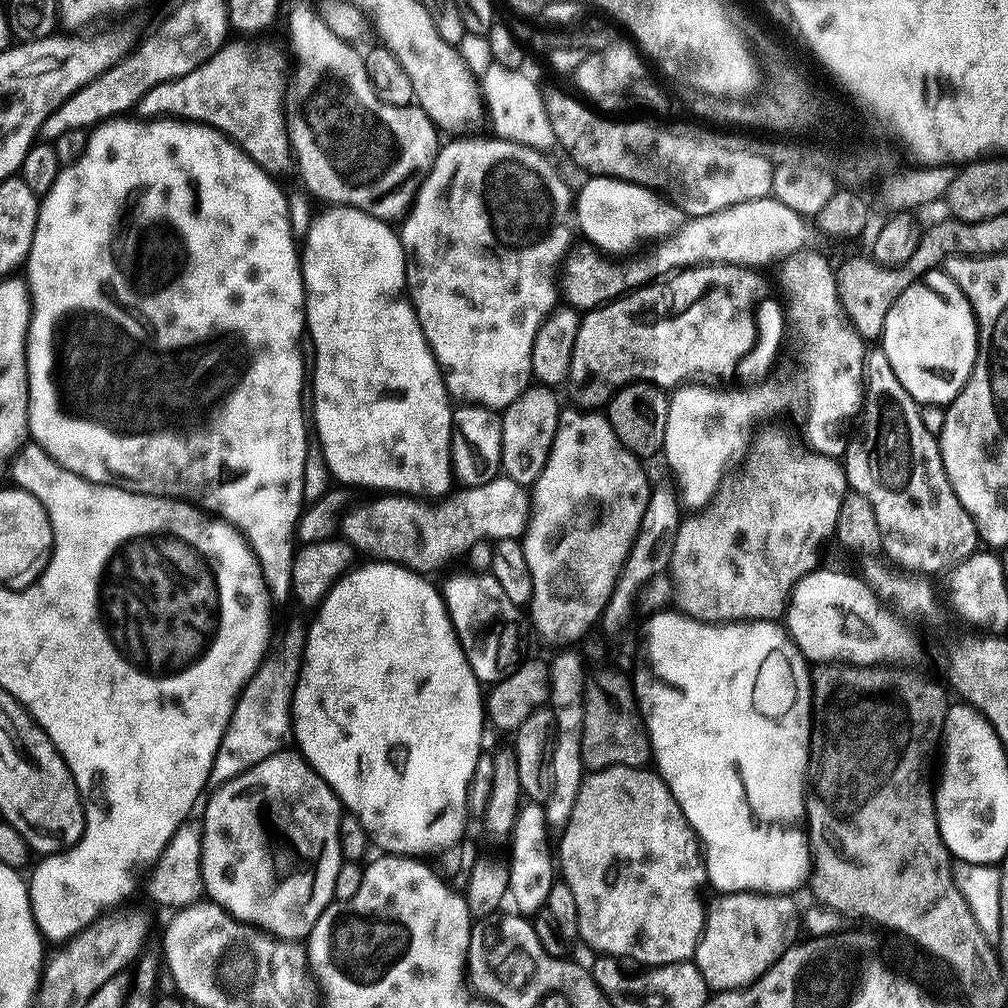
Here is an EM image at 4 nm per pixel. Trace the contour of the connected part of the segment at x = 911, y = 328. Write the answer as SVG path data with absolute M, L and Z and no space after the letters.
M933 270L906 286L906 290L902 290L899 303L916 305L913 308L894 306L888 311L884 319L882 351L886 354L898 382L902 382L904 389L915 398L917 404L947 406L966 386L976 361L978 333L976 316L970 302L964 298L962 290L949 278L947 272Z

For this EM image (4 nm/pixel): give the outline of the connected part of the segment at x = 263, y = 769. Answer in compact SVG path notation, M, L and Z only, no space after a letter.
M281 750L260 759L257 764L245 767L245 772L237 771L231 780L223 781L220 789L208 800L204 808L202 831L200 833L200 873L204 883L204 892L211 903L224 909L233 919L253 929L267 932L269 936L285 942L300 942L312 933L312 928L325 908L334 900L334 878L338 878L338 870L342 867L340 843L338 842L338 826L342 815L340 799L336 797L331 786L317 774L299 751Z

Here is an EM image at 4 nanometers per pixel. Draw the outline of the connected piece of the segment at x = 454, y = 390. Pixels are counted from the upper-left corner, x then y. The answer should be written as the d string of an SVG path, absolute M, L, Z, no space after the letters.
M452 138L452 140L441 147L440 152L436 156L434 166L429 170L428 175L419 181L420 189L414 192L412 207L407 216L403 217L402 223L398 228L400 244L404 247L404 283L406 285L406 295L412 302L412 309L416 312L418 322L422 326L422 334L426 338L426 342L430 346L430 350L434 354L440 371L444 373L444 384L448 388L449 397L453 401L463 402L465 404L480 404L484 408L495 408L503 410L511 406L515 400L519 398L525 388L529 387L530 377L532 376L532 363L530 362L530 354L534 346L534 338L536 332L540 328L540 324L544 321L544 317L557 307L558 290L554 285L554 276L522 276L522 272L554 272L556 264L552 261L554 252L546 250L544 246L538 246L538 264L524 264L520 266L510 266L512 272L516 274L500 274L500 266L496 266L496 250L488 250L492 246L492 240L496 238L496 230L494 234L490 234L490 228L486 224L486 216L482 212L480 206L480 184L482 184L482 176L486 172L486 168L496 162L498 158L506 158L510 160L510 152L516 152L516 144L512 140L502 140L499 138L491 138L492 140L472 140L476 138Z

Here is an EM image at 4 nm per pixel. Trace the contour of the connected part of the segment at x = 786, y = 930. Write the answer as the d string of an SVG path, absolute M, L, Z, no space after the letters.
M730 892L715 897L717 900L707 905L704 917L704 932L696 947L694 963L702 978L713 993L735 992L759 980L765 972L782 958L782 954L792 947L798 928L798 912L793 897L788 894L761 894L759 892Z

